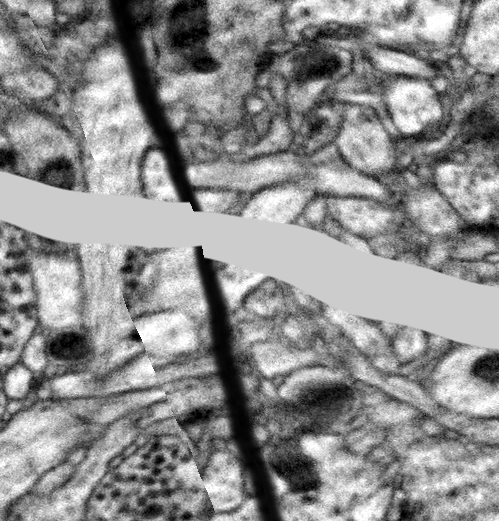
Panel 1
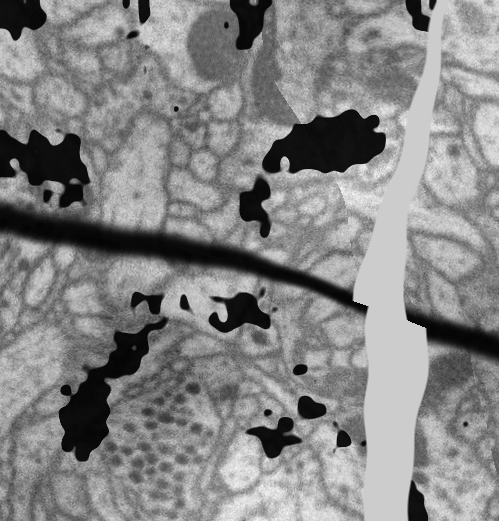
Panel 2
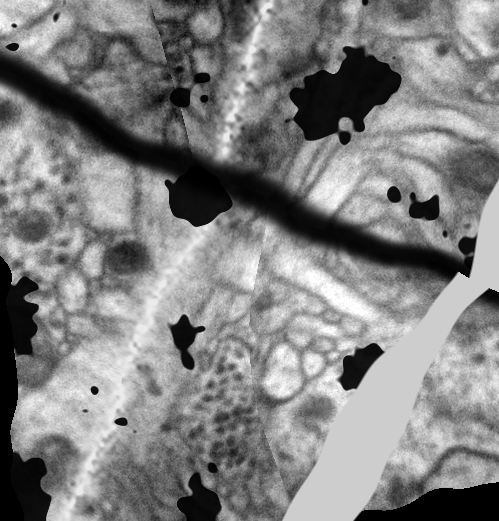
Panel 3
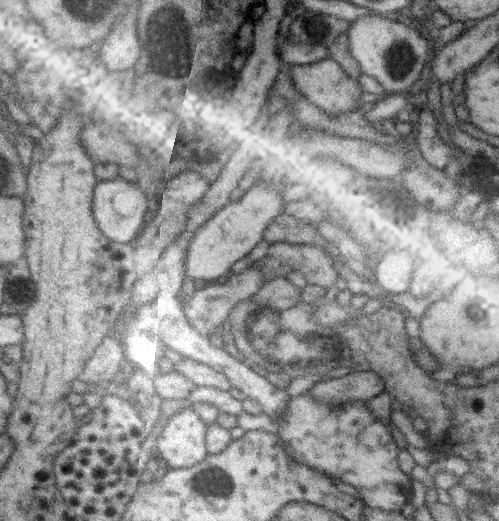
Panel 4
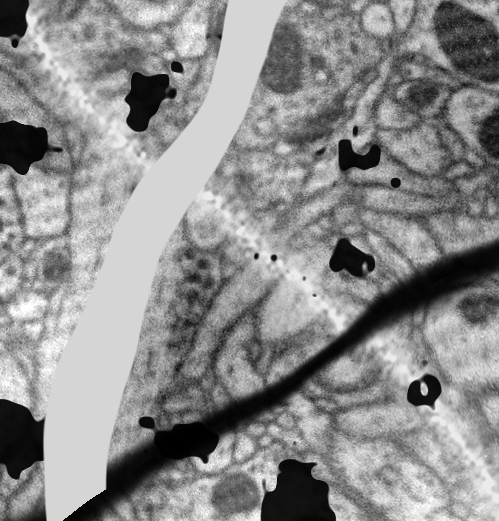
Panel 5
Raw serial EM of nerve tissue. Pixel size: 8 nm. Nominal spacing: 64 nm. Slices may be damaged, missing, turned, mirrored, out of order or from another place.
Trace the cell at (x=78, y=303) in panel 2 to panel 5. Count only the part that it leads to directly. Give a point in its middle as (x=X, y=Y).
(x=25, y=304)

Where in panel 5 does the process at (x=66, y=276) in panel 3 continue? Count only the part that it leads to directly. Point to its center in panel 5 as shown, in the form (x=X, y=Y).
(x=4, y=282)

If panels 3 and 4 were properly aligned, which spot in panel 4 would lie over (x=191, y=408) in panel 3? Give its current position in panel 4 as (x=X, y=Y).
(x=68, y=459)

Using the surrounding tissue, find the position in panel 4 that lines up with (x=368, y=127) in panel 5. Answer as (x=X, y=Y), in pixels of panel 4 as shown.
(x=270, y=61)

